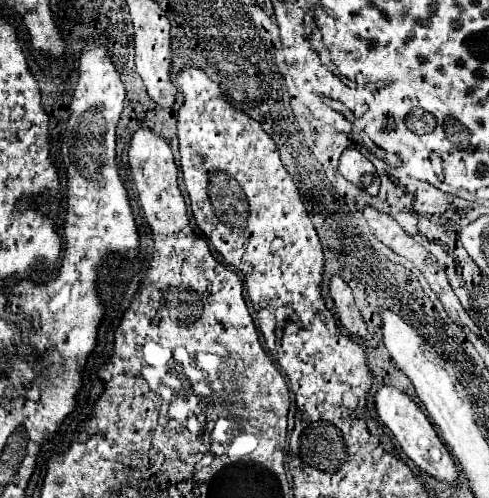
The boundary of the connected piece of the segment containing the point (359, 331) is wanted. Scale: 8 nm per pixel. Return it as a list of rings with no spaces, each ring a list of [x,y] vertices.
[[[333,275],[331,281],[329,281],[329,295],[333,299],[333,305],[335,305],[335,313],[339,315],[339,321],[341,325],[351,333],[351,335],[357,335],[357,337],[365,337],[367,333],[367,325],[355,305],[355,299],[353,299],[353,293],[349,289],[349,285],[339,277],[339,275]]]

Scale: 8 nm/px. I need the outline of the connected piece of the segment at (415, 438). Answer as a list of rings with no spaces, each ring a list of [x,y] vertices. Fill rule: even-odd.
[[[381,385],[377,389],[377,393],[373,395],[375,401],[375,409],[379,419],[391,429],[391,433],[395,435],[395,439],[399,441],[401,449],[405,451],[405,455],[423,471],[427,471],[429,475],[441,479],[441,481],[457,481],[457,467],[455,461],[451,457],[451,453],[447,451],[445,443],[437,437],[433,425],[429,423],[427,415],[421,411],[421,407],[403,391],[399,391],[397,387],[391,385]]]

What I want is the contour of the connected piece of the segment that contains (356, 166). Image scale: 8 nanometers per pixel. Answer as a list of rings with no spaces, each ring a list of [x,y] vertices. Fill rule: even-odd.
[[[347,147],[341,153],[339,173],[347,181],[357,185],[359,189],[367,191],[369,195],[377,195],[377,191],[379,191],[379,175],[377,175],[373,163],[367,157],[363,157],[355,147]]]

